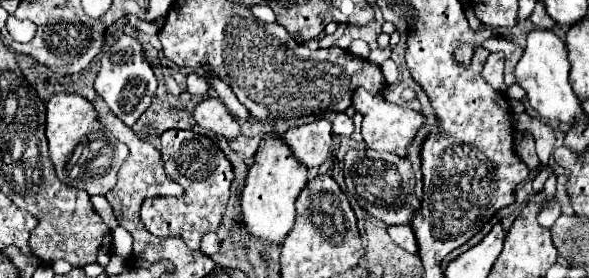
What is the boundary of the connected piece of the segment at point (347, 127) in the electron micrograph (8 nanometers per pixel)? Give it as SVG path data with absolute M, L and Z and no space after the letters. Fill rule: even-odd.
M339 112L337 118L333 120L333 134L339 134L339 136L351 136L351 132L353 132L353 120L351 120L347 114Z

